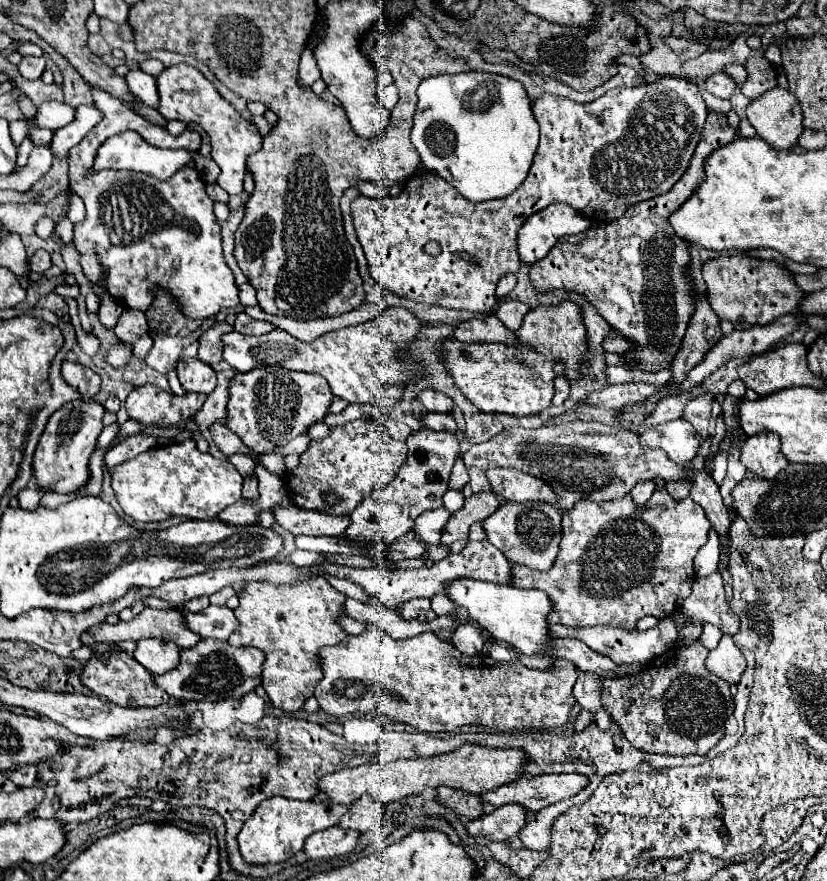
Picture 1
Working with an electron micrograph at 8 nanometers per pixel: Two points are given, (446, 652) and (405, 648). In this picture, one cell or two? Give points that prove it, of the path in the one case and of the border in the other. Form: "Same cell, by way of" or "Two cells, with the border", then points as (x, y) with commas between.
Same cell, by way of (436, 649)

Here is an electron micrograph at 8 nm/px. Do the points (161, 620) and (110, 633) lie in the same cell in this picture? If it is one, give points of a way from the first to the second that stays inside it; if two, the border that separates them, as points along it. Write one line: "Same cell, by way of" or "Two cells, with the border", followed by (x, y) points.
Same cell, by way of (135, 627)

